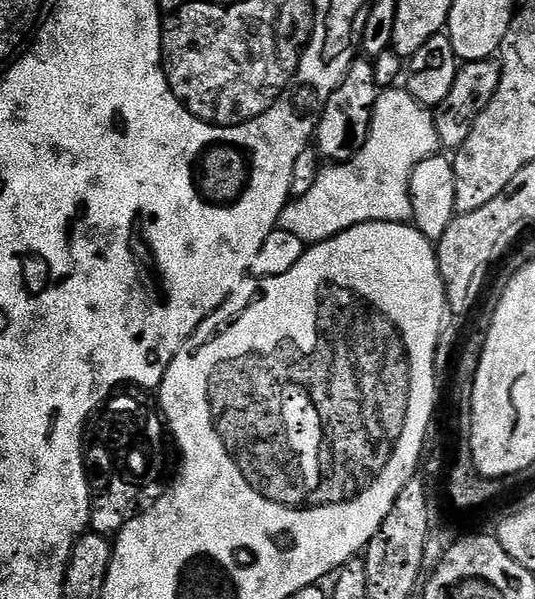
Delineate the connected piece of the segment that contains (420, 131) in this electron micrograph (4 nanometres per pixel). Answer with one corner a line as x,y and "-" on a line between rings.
405,88
379,92
371,115
370,133
349,161
331,164
319,172
308,195
293,198
280,218
280,227
305,243
327,241
369,221
411,220
410,176
421,161
439,152
434,113
412,99

